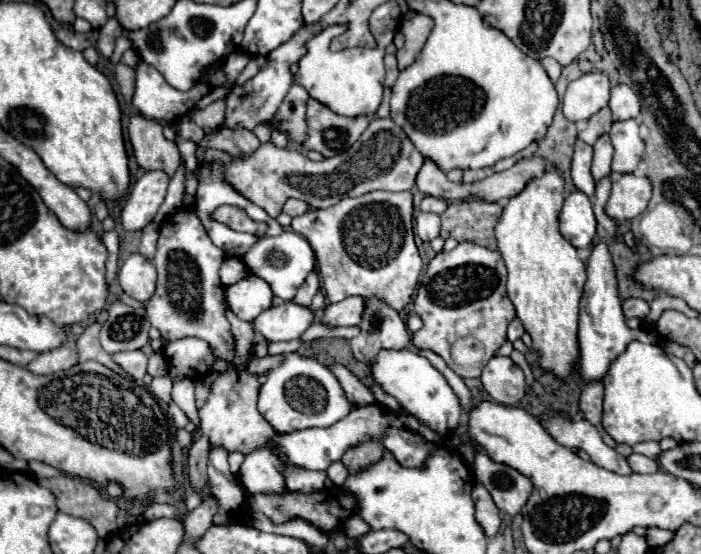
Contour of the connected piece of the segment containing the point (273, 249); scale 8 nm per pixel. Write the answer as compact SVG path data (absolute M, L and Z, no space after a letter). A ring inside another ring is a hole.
M284 230L280 236L258 240L256 246L246 252L244 264L252 274L264 278L276 296L280 296L282 300L292 300L296 296L296 290L304 284L306 276L316 268L316 258L304 236Z

